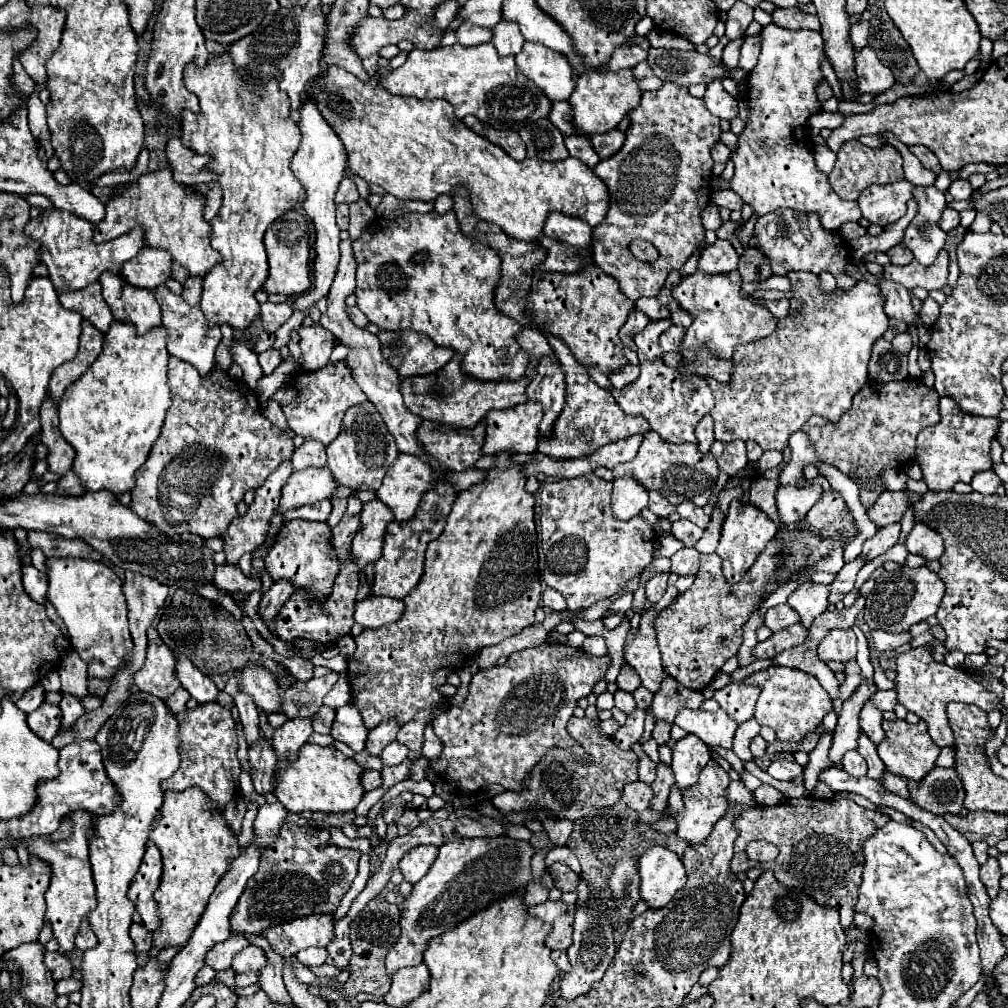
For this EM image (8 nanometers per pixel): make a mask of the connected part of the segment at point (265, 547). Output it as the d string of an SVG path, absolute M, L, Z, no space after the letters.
M303 469L303 471L293 471L287 483L283 485L283 493L279 499L279 507L275 509L269 529L267 529L267 541L253 551L255 557L265 557L277 537L279 527L285 521L285 513L289 509L297 509L303 505L313 505L321 499L327 499L333 493L333 487L337 487L337 481L331 477L331 471L325 469Z

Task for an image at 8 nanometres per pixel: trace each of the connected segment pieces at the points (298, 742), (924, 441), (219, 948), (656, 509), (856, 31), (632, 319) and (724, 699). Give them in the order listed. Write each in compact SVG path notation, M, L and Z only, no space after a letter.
M289 719L283 727L275 731L273 737L273 749L277 753L277 759L283 761L285 753L289 753L289 761L297 757L297 751L303 743L307 743L307 737L313 733L311 719Z
M941 397L941 421L931 429L923 429L917 437L915 459L923 469L923 479L931 491L953 489L957 481L971 483L973 475L991 469L991 441L995 439L1001 419L999 417L975 417L959 409L951 397Z
M231 935L227 941L215 945L215 949L211 949L211 953L207 953L205 957L205 965L213 967L215 971L223 971L223 969L229 969L231 967L231 961L233 957L245 949L249 943L243 935Z
M649 491L649 509L651 509L657 517L669 517L677 507L671 505L659 491Z
M859 21L851 25L851 43L855 51L867 45L867 37L869 37L869 21Z
M635 309L635 311L627 317L627 323L621 327L621 333L627 335L627 337L635 337L639 331L645 329L647 323L649 323L649 317L647 317L643 311Z
M731 683L731 685L715 691L713 699L721 705L723 711L727 711L731 717L735 717L737 723L743 723L753 717L759 693L761 693L761 689L757 685Z

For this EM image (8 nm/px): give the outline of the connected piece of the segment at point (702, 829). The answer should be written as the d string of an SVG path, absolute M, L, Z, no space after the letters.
M709 761L699 773L699 781L695 785L691 785L689 789L683 789L685 809L681 813L673 815L673 819L677 823L677 831L675 833L677 833L679 839L687 841L689 845L699 845L699 843L703 843L709 837L713 825L727 813L727 807L729 807L727 795L725 795L727 785L729 785L727 771L723 771L715 761Z

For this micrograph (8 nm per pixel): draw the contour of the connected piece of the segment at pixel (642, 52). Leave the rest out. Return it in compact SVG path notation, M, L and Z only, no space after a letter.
M619 47L611 61L609 61L609 69L611 71L617 71L617 69L625 69L625 67L633 67L641 61L647 59L647 49L641 49L641 47Z

